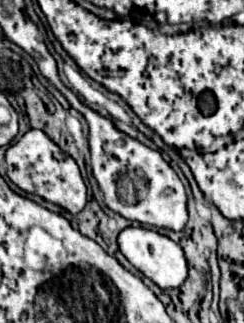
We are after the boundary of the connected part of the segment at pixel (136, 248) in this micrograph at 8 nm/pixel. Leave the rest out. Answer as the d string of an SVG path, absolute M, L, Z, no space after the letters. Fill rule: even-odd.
M125 227L117 237L117 245L119 245L119 251L127 257L127 261L161 289L179 287L187 279L187 261L185 261L183 249L175 241L171 241L169 237L157 231L151 231L145 227Z

